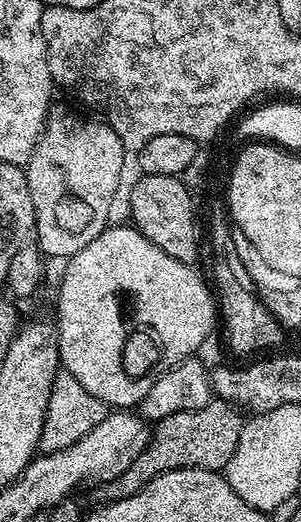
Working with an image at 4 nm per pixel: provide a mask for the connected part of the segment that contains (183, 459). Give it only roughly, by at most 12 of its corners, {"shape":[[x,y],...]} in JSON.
{"shape":[[229,401],[154,422],[129,471],[98,486],[120,501],[157,475],[226,470],[245,417]]}

